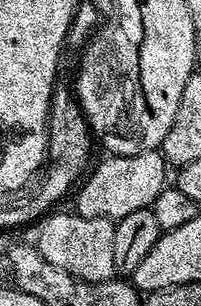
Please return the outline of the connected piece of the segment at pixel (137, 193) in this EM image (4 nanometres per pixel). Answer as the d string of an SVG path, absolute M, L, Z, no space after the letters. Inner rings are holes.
M144 149L134 155L121 157L108 155L104 159L105 161L100 162L97 160L91 166L90 172L79 182L75 190L77 193L74 212L79 217L119 219L130 215L130 211L149 208L154 203L154 199L158 199L158 195L166 188L167 181L164 180L167 177L169 180L170 169L164 160L163 152Z

